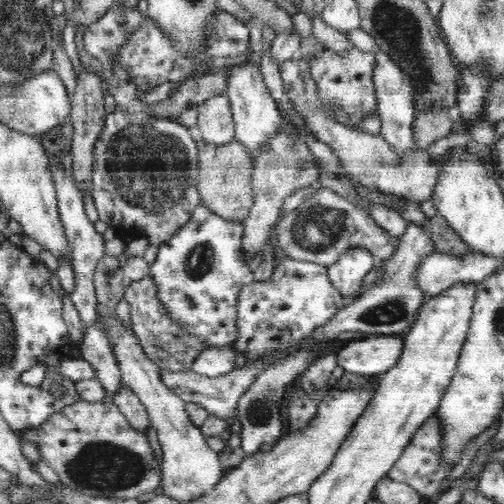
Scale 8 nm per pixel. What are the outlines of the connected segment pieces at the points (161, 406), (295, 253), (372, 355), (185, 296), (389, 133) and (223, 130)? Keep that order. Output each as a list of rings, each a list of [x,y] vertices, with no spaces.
[[[110,318],[104,322],[108,324],[112,338],[116,340],[116,350],[113,350],[112,346],[112,354],[118,358],[117,363],[122,370],[121,380],[146,407],[151,424],[154,424],[154,429],[158,432],[157,437],[163,454],[162,494],[182,503],[196,500],[211,491],[225,475],[217,453],[208,447],[200,428],[186,416],[185,402],[163,383],[158,364],[147,357],[138,336],[132,334],[133,330],[124,326],[118,318]]]
[[[320,187],[302,204],[283,215],[272,227],[271,236],[277,240],[284,256],[328,267],[350,248],[368,249],[376,260],[386,261],[399,246],[400,239],[382,228],[363,208],[334,191]]]
[[[367,334],[362,339],[347,342],[347,345],[337,352],[336,362],[342,366],[344,372],[356,375],[380,375],[390,370],[398,362],[404,348],[403,344],[403,334]]]
[[[199,206],[192,220],[178,231],[168,243],[159,248],[154,262],[151,262],[149,276],[156,280],[157,288],[160,288],[160,300],[168,304],[168,312],[172,312],[172,320],[180,320],[191,336],[200,336],[200,340],[206,340],[208,347],[226,347],[236,340],[238,330],[237,309],[238,296],[244,285],[254,281],[253,271],[244,263],[242,255],[242,240],[244,225],[239,222],[226,220],[210,209]]]
[[[378,49],[377,66],[373,75],[374,87],[378,100],[378,114],[381,119],[380,136],[393,146],[396,152],[414,151],[413,121],[416,118],[414,109],[414,88],[411,87],[408,77],[402,73],[401,64],[389,59],[388,55]]]
[[[212,96],[206,102],[196,106],[199,116],[197,125],[202,132],[202,139],[210,144],[226,144],[235,139],[235,122],[231,112],[231,105],[227,96]]]

